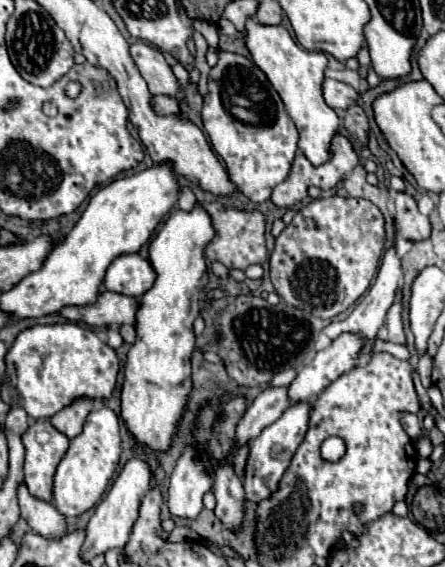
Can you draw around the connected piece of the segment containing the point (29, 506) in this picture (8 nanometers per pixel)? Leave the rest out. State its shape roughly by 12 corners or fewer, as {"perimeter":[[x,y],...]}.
{"perimeter":[[18,485],[20,513],[32,531],[56,537],[66,531],[62,515],[48,501]]}

